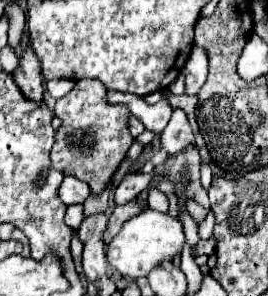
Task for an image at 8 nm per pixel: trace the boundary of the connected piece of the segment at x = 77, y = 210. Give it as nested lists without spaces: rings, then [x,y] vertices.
[[[79,203],[79,205],[73,205],[73,207],[67,207],[67,213],[65,213],[65,221],[67,221],[67,225],[71,225],[75,231],[79,229],[79,223],[83,221],[83,205]]]

